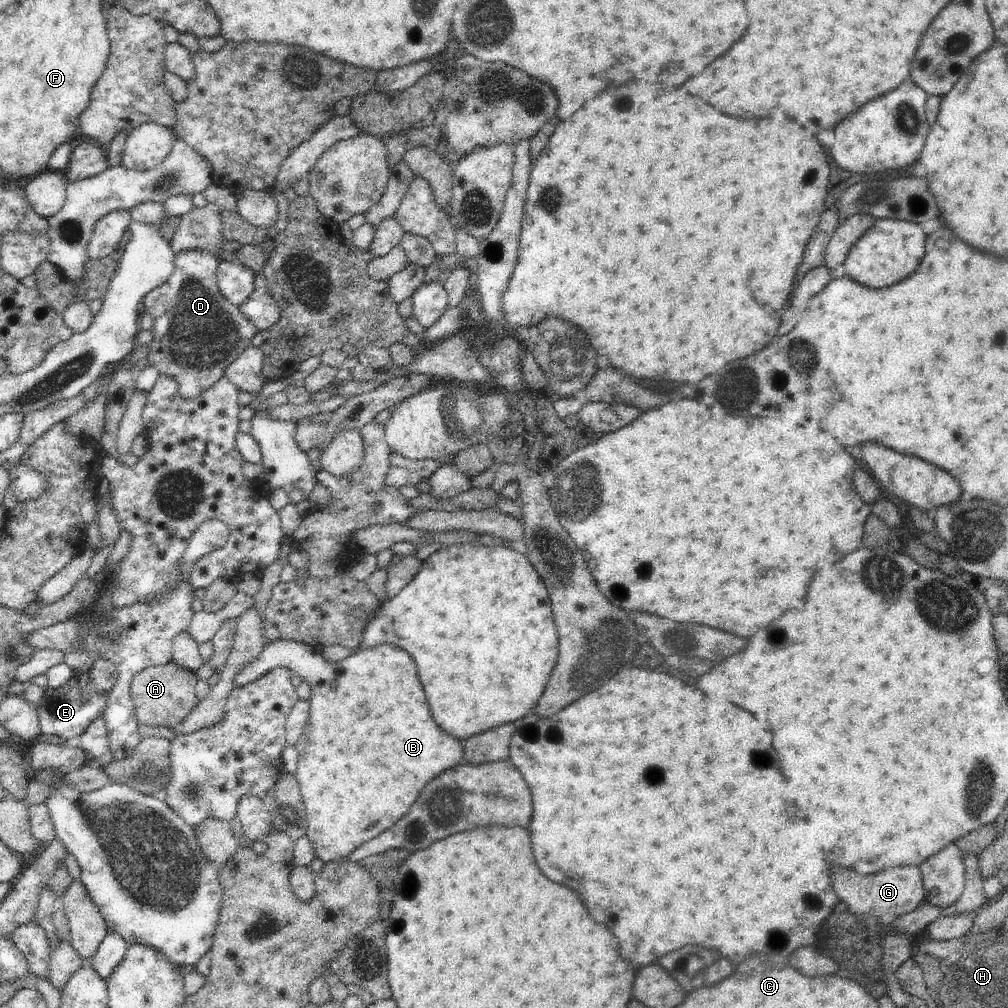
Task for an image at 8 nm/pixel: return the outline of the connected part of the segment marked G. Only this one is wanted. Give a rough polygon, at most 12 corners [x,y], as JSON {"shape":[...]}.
{"shape":[[920,867],[832,868],[852,914],[897,919],[926,901]]}

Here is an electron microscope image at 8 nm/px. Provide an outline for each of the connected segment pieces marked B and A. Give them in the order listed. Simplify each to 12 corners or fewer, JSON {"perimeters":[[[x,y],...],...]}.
{"perimeters":[[[268,642],[312,689],[295,744],[305,835],[344,860],[464,762],[409,652],[330,663]],[[141,670],[129,690],[139,724],[169,728],[199,703],[196,671]]]}

